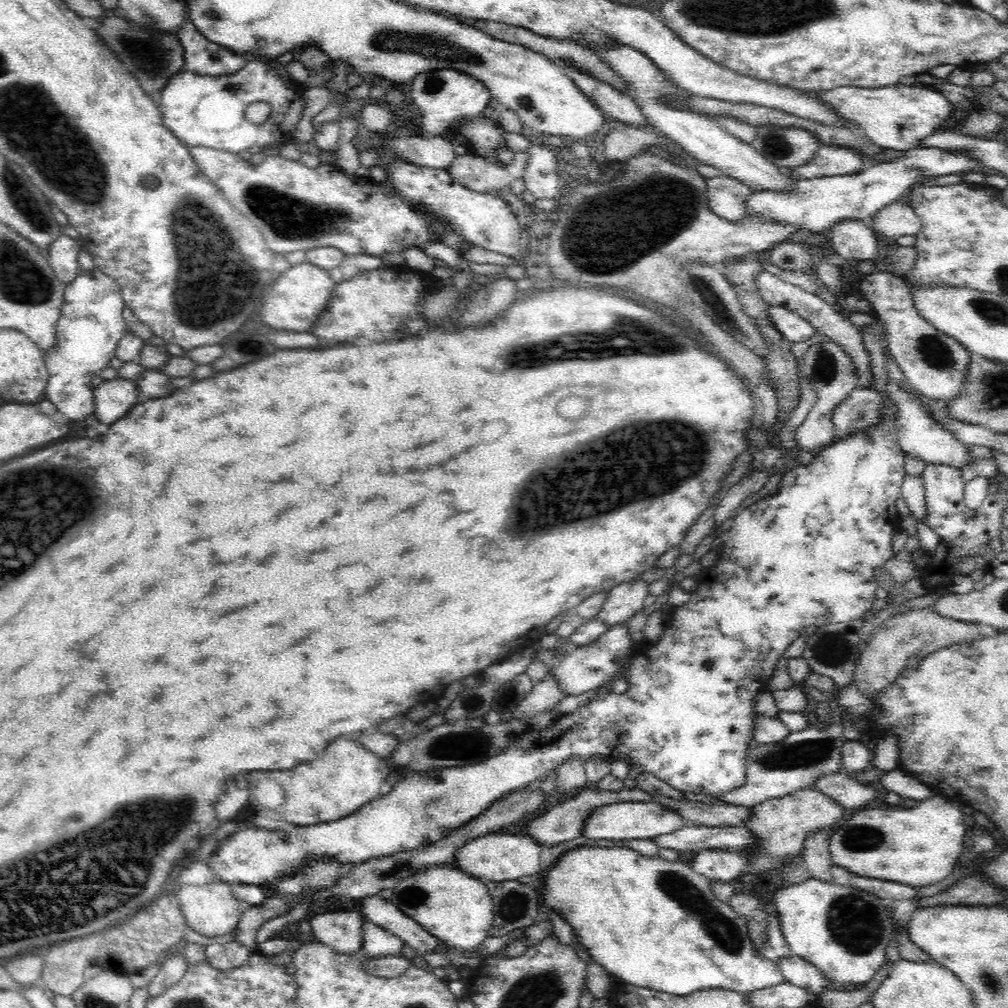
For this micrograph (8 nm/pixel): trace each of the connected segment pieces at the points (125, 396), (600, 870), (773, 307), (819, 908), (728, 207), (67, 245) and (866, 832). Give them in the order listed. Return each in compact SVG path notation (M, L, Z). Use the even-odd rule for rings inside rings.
M124 378L101 382L93 390L94 416L104 424L112 424L128 412L134 402L141 402L139 390L134 381Z
M585 846L569 850L549 871L545 872L545 883L541 890L535 888L538 896L542 895L543 906L554 909L562 918L574 928L580 944L587 948L591 958L600 964L610 976L616 976L620 981L633 985L649 988L655 991L667 992L671 995L686 995L702 990L733 990L734 992L754 992L762 988L782 984L785 981L782 971L774 961L760 955L752 943L752 937L748 935L748 925L742 915L738 915L732 905L718 900L711 889L711 880L706 875L698 874L691 865L676 861L665 861L658 855L646 857L629 847L597 847Z
M768 303L766 315L774 323L774 327L782 333L786 344L806 342L818 333L805 318L790 312L780 304Z
M811 877L804 882L776 889L774 892L770 903L778 911L780 929L792 955L811 962L831 982L852 986L866 985L885 964L886 948L893 934L893 925L888 913L890 902L887 899L878 898L853 886L842 886L836 882L830 884L829 881Z
M730 176L706 178L706 195L713 212L729 222L740 222L747 216L744 204L754 189Z
M63 235L48 248L47 260L55 276L66 285L74 282L81 273L78 266L78 252L81 248L78 240Z
M936 794L914 808L857 811L844 824L838 823L830 830L832 866L844 867L858 876L914 887L948 878L966 850L966 826L964 813L946 798Z

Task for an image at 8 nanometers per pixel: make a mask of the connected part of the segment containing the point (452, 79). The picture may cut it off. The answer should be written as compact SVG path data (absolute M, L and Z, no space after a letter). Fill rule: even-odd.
M433 69L422 72L411 82L412 102L421 110L423 119L415 135L424 138L440 136L452 129L460 120L481 116L490 102L491 94L486 85L474 76L454 69Z

